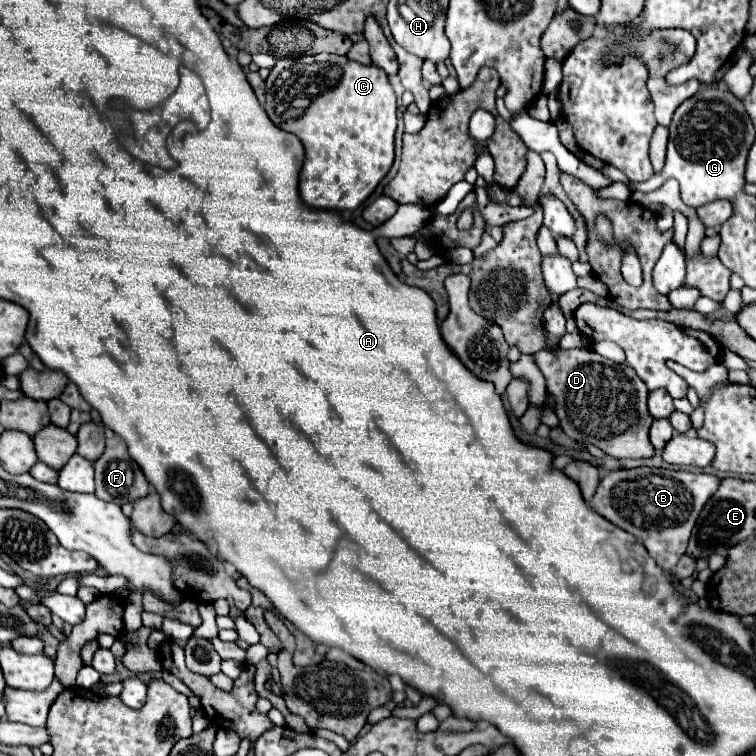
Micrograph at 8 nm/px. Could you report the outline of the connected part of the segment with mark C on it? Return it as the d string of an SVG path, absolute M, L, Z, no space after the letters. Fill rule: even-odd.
M326 54L324 64L316 64L316 58L308 56L282 58L266 78L264 110L280 130L296 134L304 144L306 158L300 172L300 196L312 208L356 210L376 190L394 162L396 96L386 72L378 66L364 66L338 54Z

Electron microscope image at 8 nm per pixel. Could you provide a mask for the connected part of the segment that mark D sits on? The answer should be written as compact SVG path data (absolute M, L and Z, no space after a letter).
M544 348L542 352L534 354L534 362L546 378L548 394L552 394L554 398L554 408L556 408L554 412L560 420L560 428L572 440L580 444L584 442L594 444L614 458L652 458L654 456L654 446L650 444L650 438L648 438L648 430L654 420L646 408L648 388L642 384L642 380L638 380L634 368L630 368L628 364L614 364L590 350L550 352L548 348Z

